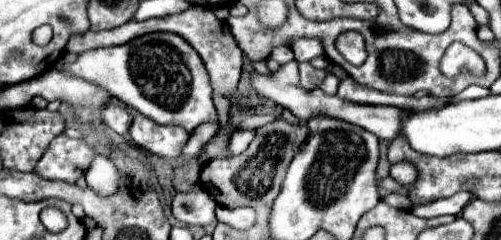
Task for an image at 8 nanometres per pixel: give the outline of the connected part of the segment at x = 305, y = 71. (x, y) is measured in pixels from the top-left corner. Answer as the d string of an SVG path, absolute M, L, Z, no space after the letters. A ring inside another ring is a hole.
M309 62L299 64L299 78L301 78L301 86L305 90L315 90L315 84L321 84L321 80L327 76L327 70L317 70L313 68Z

